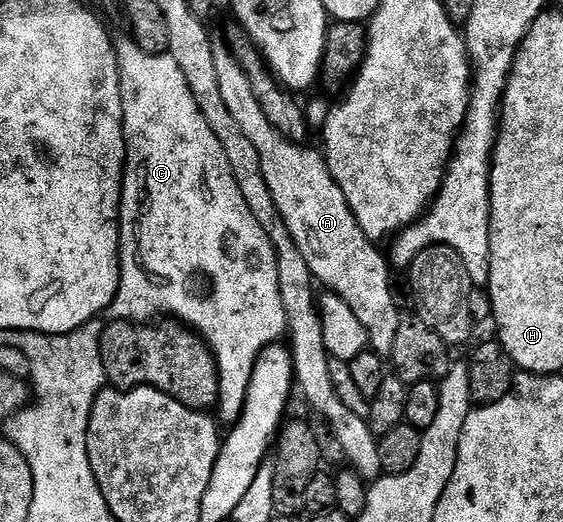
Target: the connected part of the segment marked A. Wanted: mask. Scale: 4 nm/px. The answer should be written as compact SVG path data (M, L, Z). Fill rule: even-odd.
M214 47L215 68L219 70L219 84L225 91L225 103L237 117L238 124L261 155L263 174L267 178L273 200L281 211L281 218L289 227L293 240L301 247L313 271L314 281L326 284L342 300L347 301L369 334L374 349L392 349L403 313L397 309L393 284L389 281L390 261L378 245L362 230L339 182L329 168L328 159L305 144L296 144L271 122L261 105L261 97L252 77L228 47Z

